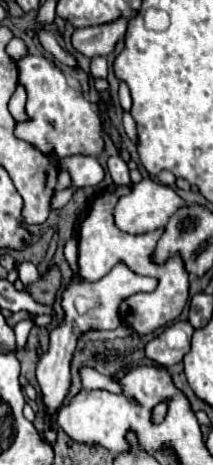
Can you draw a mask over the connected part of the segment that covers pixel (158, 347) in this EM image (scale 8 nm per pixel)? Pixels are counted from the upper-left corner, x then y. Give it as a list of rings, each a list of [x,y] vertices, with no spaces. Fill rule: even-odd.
[[[173,322],[145,346],[147,358],[163,366],[181,362],[183,356],[189,352],[193,332],[195,328],[189,322]]]

